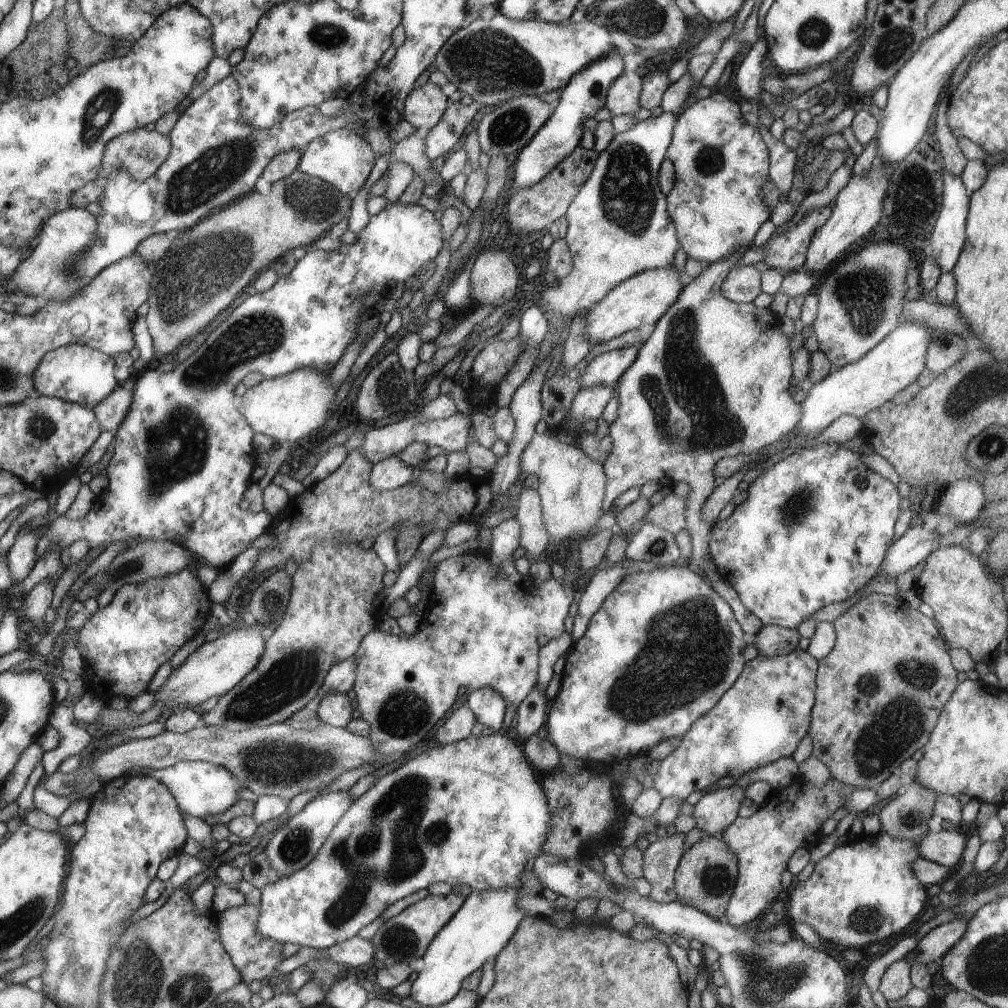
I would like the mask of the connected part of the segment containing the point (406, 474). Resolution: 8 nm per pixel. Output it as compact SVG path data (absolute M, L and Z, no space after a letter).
M394 455L373 465L371 484L378 490L394 490L411 482L415 475L414 467Z

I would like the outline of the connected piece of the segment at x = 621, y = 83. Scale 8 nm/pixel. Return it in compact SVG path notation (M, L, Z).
M636 71L622 73L608 88L608 96L606 96L604 108L610 112L612 117L636 112L641 107L641 88L642 78Z

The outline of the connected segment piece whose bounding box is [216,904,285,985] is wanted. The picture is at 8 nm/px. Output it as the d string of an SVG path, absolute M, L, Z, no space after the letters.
M245 904L216 913L225 950L233 959L234 966L241 971L242 978L247 985L252 982L262 983L262 980L270 978L272 974L278 974L281 962L285 960L282 956L284 943L276 942L274 938L264 938L258 931L257 924L260 916L260 904Z

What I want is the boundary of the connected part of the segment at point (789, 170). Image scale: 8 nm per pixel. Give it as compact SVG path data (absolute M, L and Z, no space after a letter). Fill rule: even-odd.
M762 126L762 134L766 134L766 142L770 142L770 179L781 193L781 202L787 200L794 182L794 167L796 166L797 150L790 150L784 140L777 140L768 128Z

